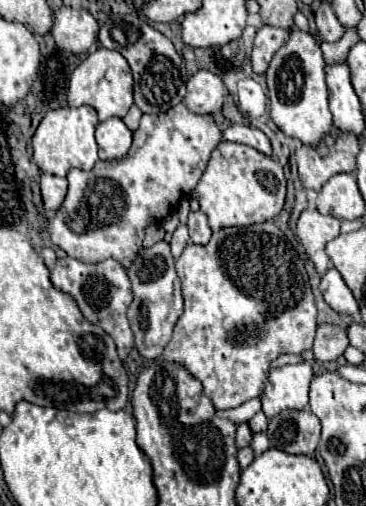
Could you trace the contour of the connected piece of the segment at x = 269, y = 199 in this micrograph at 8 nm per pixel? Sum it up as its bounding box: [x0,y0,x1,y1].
[194,141,286,229]

